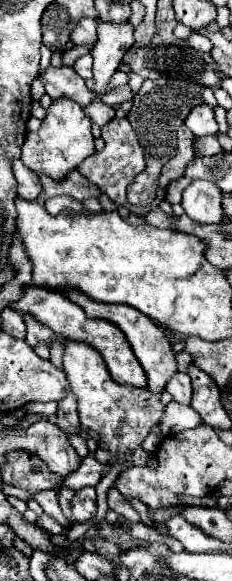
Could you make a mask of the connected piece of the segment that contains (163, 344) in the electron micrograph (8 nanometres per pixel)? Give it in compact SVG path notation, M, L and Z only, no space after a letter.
M75 288L67 290L65 296L69 296L71 302L79 304L89 318L103 318L103 320L109 320L115 326L119 326L121 332L127 336L127 340L129 340L137 360L141 362L141 366L143 366L143 370L145 370L145 374L149 378L149 386L147 388L151 392L163 392L165 390L167 382L173 378L173 374L177 374L177 360L175 360L175 352L173 352L171 342L169 342L169 338L167 338L163 328L159 328L151 318L147 318L143 312L139 312L133 306L127 306L127 304L103 304L103 302L95 302L93 298L87 298L83 292L79 292Z

